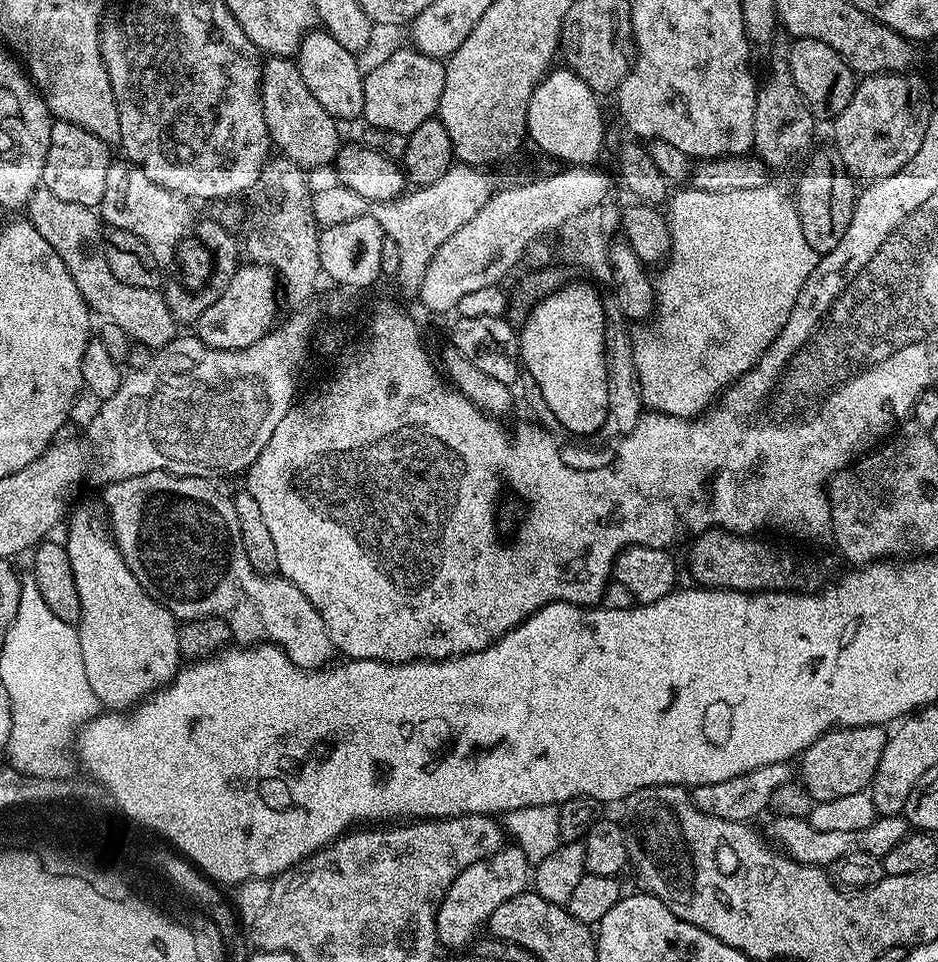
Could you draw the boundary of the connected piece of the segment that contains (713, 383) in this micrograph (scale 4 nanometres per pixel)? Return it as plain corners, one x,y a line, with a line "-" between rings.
765,182
762,187
754,190
726,190
725,192
711,192
691,186
681,187
681,192
673,191
666,206
668,230
672,249
668,251
668,259
659,269
660,277
654,280
654,311
647,322
641,323
640,328
631,333
633,344
634,370
637,372
638,382
641,384
641,398
653,412
664,412
668,416
683,416
695,418
708,411
716,403
717,396
737,380
742,374
760,361
762,354
772,345
774,338
786,326
786,318
790,318
790,310
794,310
794,302
798,302
798,290
810,278
810,270
814,270
818,253
806,242
802,235
802,226
796,213
795,203
788,200
771,183

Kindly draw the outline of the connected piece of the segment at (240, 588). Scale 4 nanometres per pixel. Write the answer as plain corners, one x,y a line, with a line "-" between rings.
173,472
138,474
134,478
113,480
112,483
103,485
105,508
103,511
106,513
106,523
112,539
116,541
116,547
120,549
122,558
130,570
130,574
134,574
134,578
138,578
138,582
146,590
146,594
150,594
159,604
166,606
166,610
170,610
170,614
176,617
177,621
183,622
194,618
217,616
228,623
233,637
241,645
274,644
279,646
300,668
325,667
333,659
331,656
334,656
334,649
330,634
326,630
326,622
322,622
322,614
318,614
318,610
310,602
310,598
306,598
306,594
302,594
302,590
298,590
298,586
294,586
283,576
279,574
263,576
253,570
250,566
250,558
246,558
246,550
242,550
242,534
238,530
238,514
234,514
232,500
229,497
224,497
214,485
212,480
204,480
201,476
176,476

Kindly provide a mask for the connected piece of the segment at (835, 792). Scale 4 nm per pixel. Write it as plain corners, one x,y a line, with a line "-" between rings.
879,724
833,728
819,736
799,757
799,783
816,802
830,802
830,798
843,798
865,791
878,770
878,762
882,762
882,750
886,750
888,738
889,733

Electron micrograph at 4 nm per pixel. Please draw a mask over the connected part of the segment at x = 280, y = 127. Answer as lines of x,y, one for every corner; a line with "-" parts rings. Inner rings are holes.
268,56
260,69
260,93
262,94
262,114
266,118
268,136
273,149
283,159
305,170
324,168
335,161
342,147
338,121
335,116
322,110
318,98
310,94
295,59
286,56

